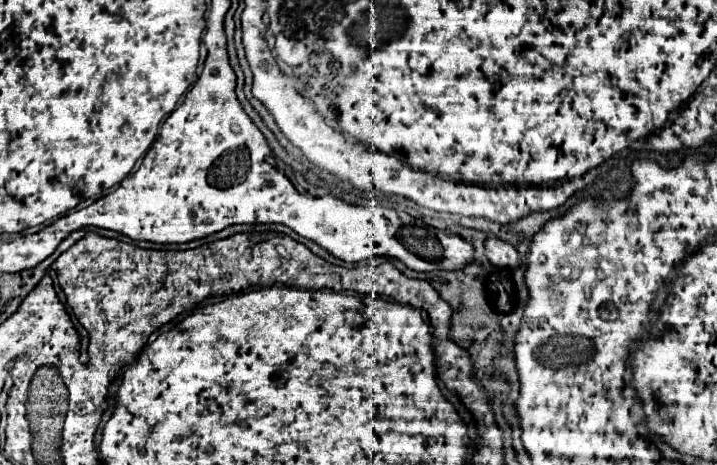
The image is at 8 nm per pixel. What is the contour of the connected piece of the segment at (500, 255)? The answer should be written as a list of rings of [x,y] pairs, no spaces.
[[[489,235],[485,239],[485,255],[487,259],[495,265],[495,267],[509,267],[509,269],[517,269],[517,249],[493,235]]]

